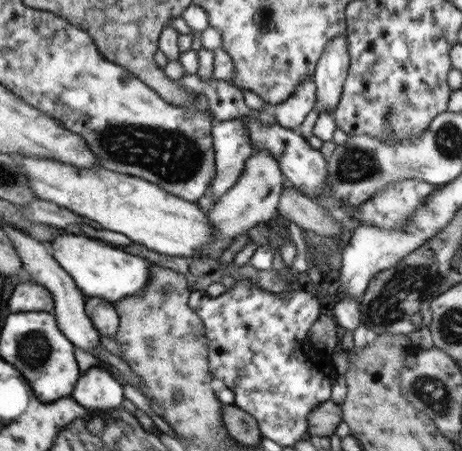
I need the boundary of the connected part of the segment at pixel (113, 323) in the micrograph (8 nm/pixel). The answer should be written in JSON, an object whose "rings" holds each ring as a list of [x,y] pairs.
{"rings":[[[90,296],[85,301],[85,311],[99,334],[116,339],[119,329],[119,316],[113,303],[97,296]]]}

